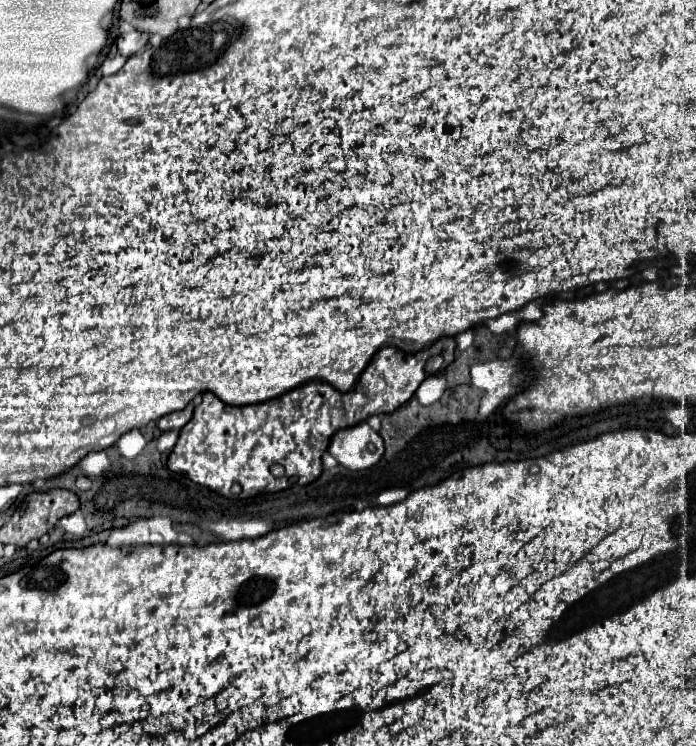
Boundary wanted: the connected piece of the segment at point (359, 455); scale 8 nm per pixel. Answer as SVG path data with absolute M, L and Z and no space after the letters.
M360 422L338 430L330 438L328 452L348 470L364 470L382 458L384 444L378 432L374 432L366 422Z

